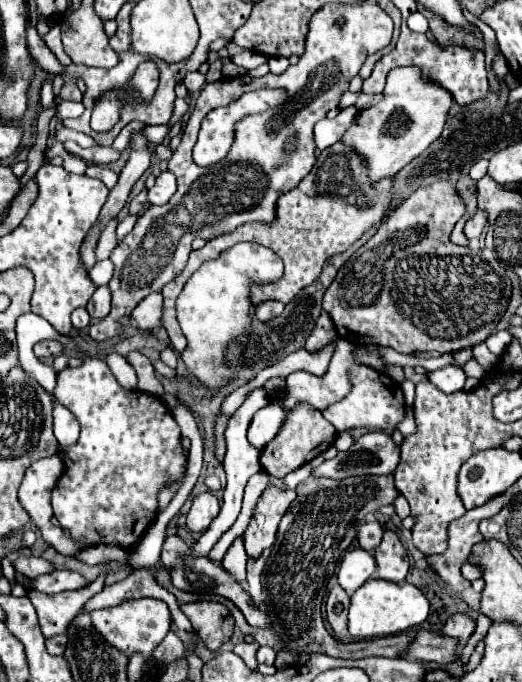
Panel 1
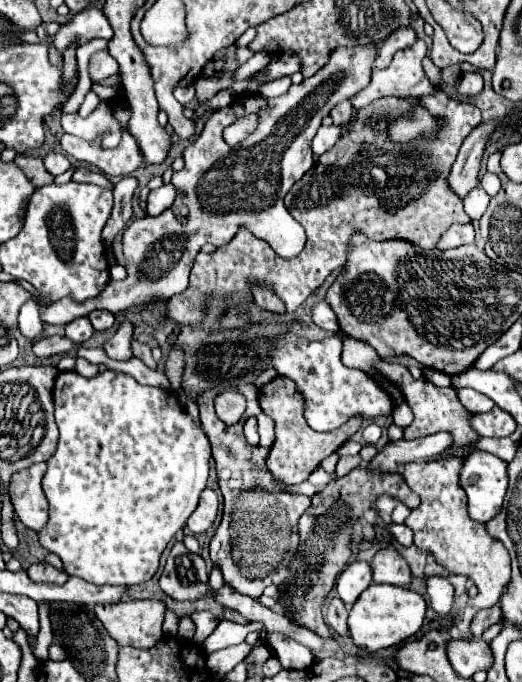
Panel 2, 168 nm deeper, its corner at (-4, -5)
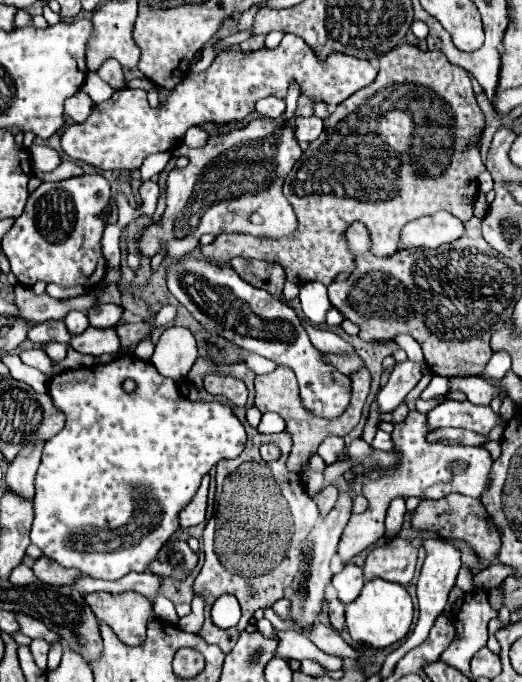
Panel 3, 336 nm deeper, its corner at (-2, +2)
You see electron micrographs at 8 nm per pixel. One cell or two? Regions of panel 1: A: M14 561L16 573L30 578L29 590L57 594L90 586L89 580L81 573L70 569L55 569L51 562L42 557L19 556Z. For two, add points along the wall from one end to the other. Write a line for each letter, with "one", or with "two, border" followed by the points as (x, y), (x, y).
A: two, border (56, 569), (43, 574), (30, 580)

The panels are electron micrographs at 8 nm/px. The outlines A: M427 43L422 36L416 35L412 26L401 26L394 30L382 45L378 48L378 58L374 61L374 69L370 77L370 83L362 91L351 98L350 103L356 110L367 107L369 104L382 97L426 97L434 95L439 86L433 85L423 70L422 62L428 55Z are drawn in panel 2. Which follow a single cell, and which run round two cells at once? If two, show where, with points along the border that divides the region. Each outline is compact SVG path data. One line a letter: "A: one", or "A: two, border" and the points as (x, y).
A: two, border (417, 37), (409, 46), (400, 48), (384, 68), (374, 68)

